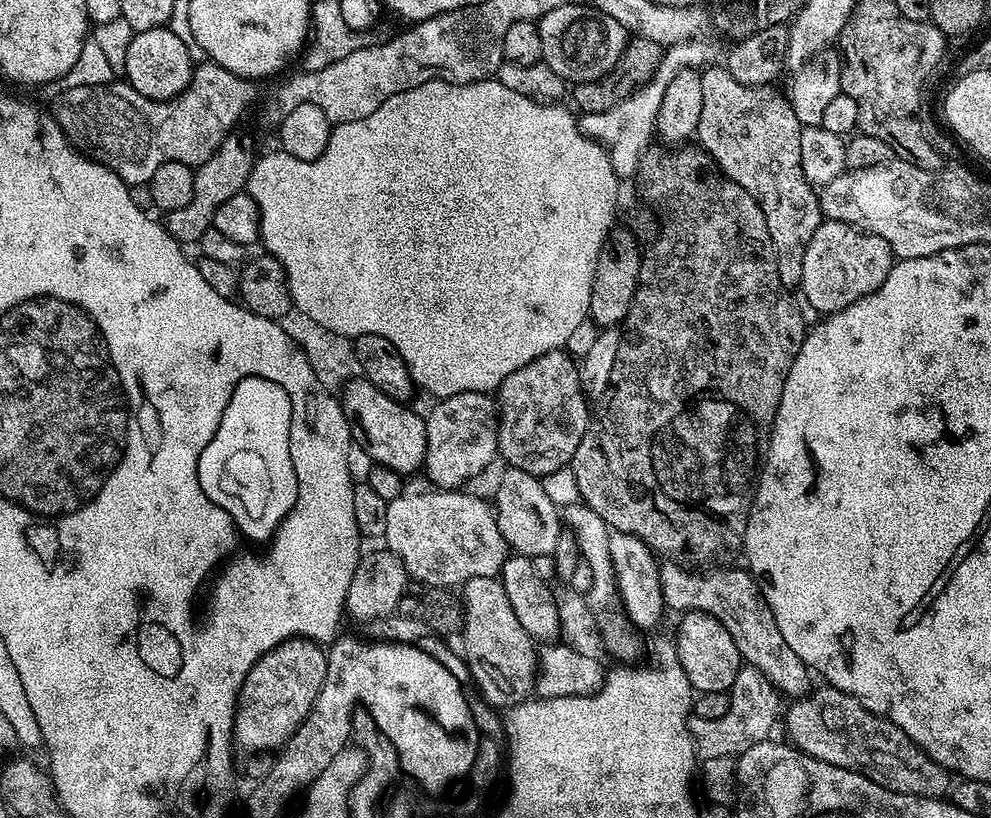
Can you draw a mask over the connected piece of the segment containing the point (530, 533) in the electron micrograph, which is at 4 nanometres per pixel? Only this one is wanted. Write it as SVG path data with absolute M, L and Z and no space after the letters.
M505 467L496 484L496 521L513 553L522 556L552 556L562 535L562 512L544 489L545 481L525 470Z

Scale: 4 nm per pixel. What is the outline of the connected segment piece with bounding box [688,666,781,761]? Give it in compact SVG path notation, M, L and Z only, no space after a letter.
M747 666L741 667L738 678L733 682L730 689L729 709L726 714L720 718L708 719L692 715L688 719L688 729L692 735L692 741L695 742L697 757L701 761L712 758L737 757L750 750L750 747L756 746L758 742L769 739L773 735L772 727L778 724L778 712L776 716L776 707L779 706L781 697L778 695L775 685L766 678L757 668Z

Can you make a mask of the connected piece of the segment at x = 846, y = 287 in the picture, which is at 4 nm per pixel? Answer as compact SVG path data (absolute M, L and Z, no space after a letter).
M824 220L818 230L814 230L814 238L810 238L810 246L806 246L806 258L802 258L802 278L798 288L804 291L803 303L808 303L819 314L840 312L846 306L858 302L858 298L878 290L878 286L886 282L886 274L890 274L893 263L892 247L880 236L846 222Z

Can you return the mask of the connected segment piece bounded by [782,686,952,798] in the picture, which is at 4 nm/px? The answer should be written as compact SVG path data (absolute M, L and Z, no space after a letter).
M831 686L820 687L813 689L802 699L798 698L789 703L792 705L789 706L785 716L783 713L782 720L783 724L785 720L787 734L785 737L793 747L799 748L803 755L826 762L829 767L854 769L870 778L872 782L877 782L880 786L896 793L920 794L934 798L942 798L949 793L952 786L951 773L931 760L908 734L903 733L901 727L866 710L860 700L844 691Z

